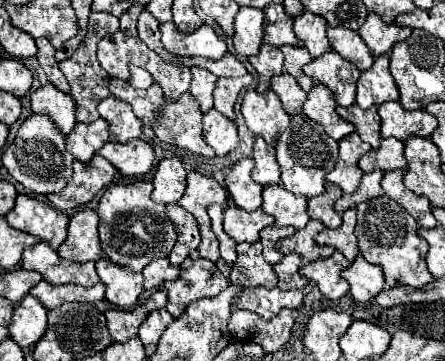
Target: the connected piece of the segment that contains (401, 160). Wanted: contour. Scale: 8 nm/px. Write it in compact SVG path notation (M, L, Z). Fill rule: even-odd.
M383 138L377 150L369 150L361 160L359 168L363 172L373 172L375 168L389 172L389 170L405 170L407 162L403 156L403 142L397 138Z

